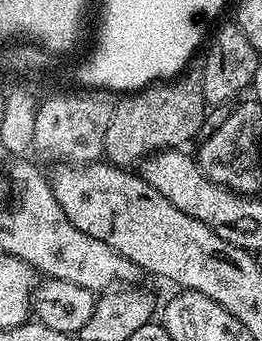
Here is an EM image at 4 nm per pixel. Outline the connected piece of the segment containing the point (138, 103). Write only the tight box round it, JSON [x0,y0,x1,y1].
[104,76,207,168]

